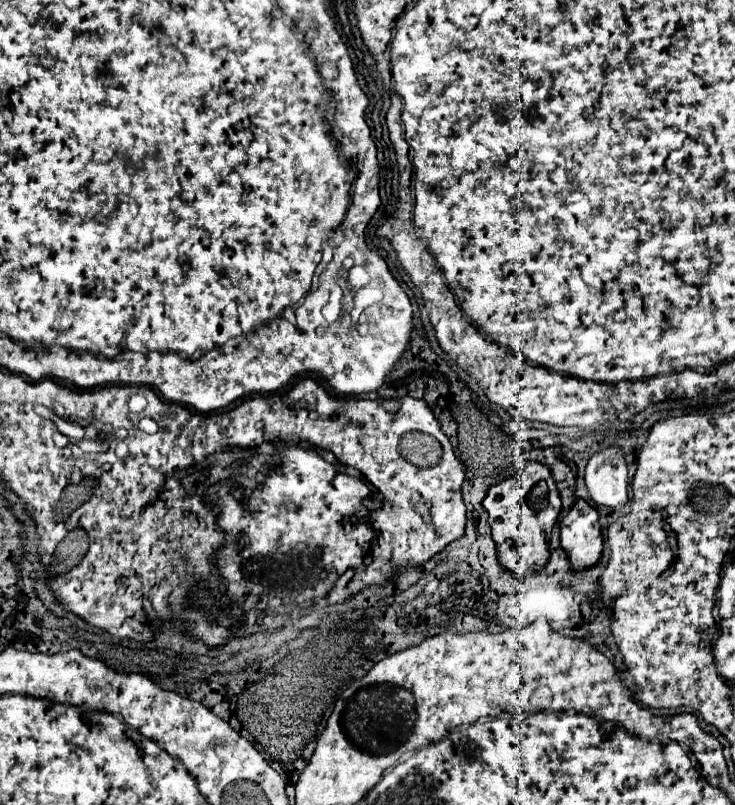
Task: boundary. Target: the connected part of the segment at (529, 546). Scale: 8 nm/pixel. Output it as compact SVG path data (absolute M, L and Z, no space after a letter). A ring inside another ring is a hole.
M530 461L520 475L514 475L512 479L506 479L504 483L490 487L490 491L484 499L484 509L488 511L488 523L492 529L492 539L496 543L496 555L498 555L498 561L502 567L512 571L516 577L524 577L532 571L542 569L548 563L550 533L558 521L558 513L562 511L560 493L556 489L556 483L554 483L548 467ZM540 481L544 481L548 485L548 503L540 511L536 511L530 505L528 495L530 495L532 487L538 485Z

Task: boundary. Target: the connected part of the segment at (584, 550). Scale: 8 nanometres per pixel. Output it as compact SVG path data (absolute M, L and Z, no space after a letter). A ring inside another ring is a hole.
M582 499L576 501L560 523L560 539L572 571L594 567L604 549L602 531L598 527L598 511Z

